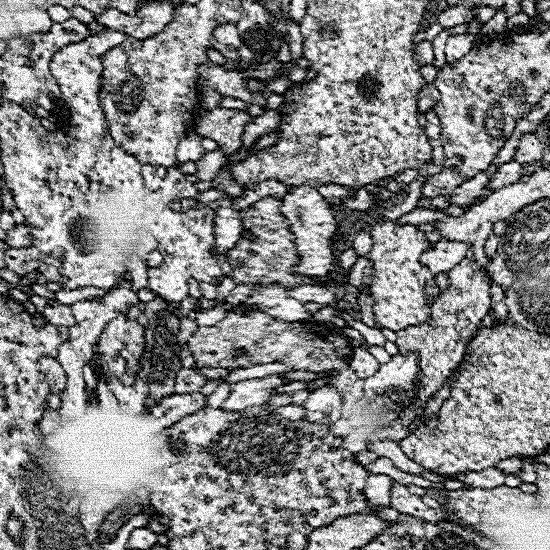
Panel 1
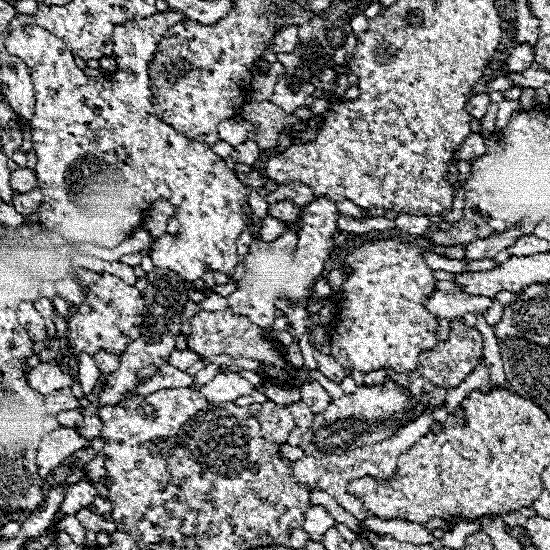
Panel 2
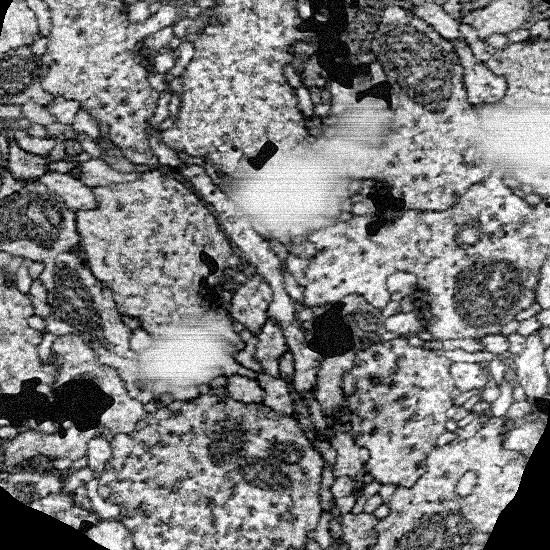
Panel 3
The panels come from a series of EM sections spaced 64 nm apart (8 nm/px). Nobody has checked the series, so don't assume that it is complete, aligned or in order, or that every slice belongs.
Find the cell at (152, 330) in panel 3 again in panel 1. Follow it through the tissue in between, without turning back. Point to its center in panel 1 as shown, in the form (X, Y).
(401, 292)

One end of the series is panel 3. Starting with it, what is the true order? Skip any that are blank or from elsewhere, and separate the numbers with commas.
3, 2, 1

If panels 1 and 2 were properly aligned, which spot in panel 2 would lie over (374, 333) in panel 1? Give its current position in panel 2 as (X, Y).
(332, 361)

